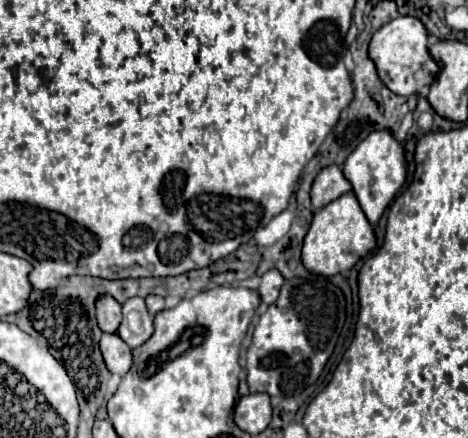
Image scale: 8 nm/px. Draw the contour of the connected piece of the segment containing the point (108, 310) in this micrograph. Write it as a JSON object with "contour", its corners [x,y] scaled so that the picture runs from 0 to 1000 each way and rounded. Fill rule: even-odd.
{"contour":[[[214,674],[214,683],[205,683],[205,728],[218,756],[248,760],[261,733],[261,696],[248,692],[248,683],[235,674]]]}

